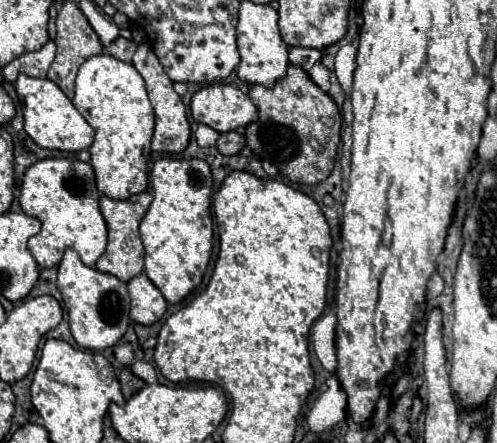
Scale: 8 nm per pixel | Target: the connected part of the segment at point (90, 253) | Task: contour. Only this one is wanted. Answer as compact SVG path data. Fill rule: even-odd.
M41 159L33 163L21 183L21 209L25 215L33 215L41 221L41 231L29 239L29 251L37 259L39 267L55 267L67 247L75 249L81 261L89 267L105 253L107 227L99 211L99 189L95 185L95 173L91 163L79 159Z

